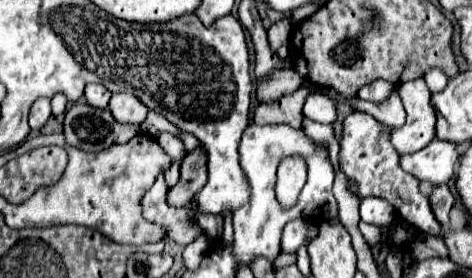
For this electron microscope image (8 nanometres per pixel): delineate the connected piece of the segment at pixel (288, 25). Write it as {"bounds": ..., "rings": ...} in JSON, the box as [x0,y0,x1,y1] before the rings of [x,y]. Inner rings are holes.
{"bounds":[267,19,293,51],"rings":[[[283,19],[279,23],[275,23],[267,31],[269,35],[269,43],[271,43],[271,49],[277,51],[281,45],[287,43],[289,35],[291,35],[291,29],[293,29],[293,21],[291,19]]]}

